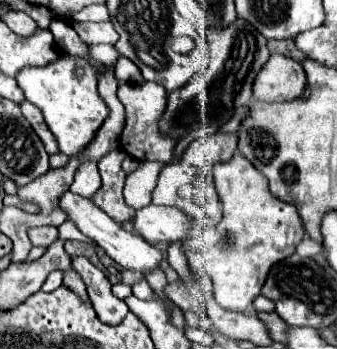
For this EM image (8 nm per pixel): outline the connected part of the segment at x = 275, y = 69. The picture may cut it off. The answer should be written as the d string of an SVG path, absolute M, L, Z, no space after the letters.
M272 54L258 72L252 94L256 100L294 100L304 92L306 74L300 62L284 54Z

